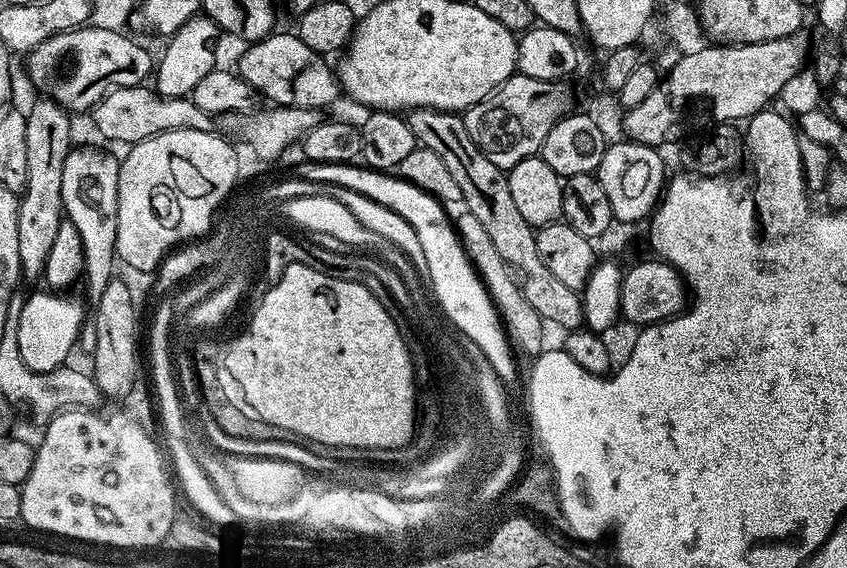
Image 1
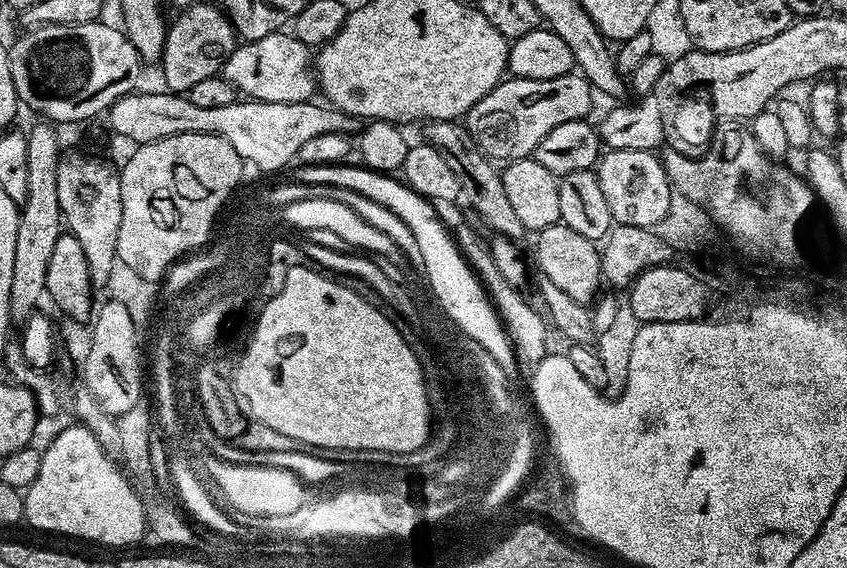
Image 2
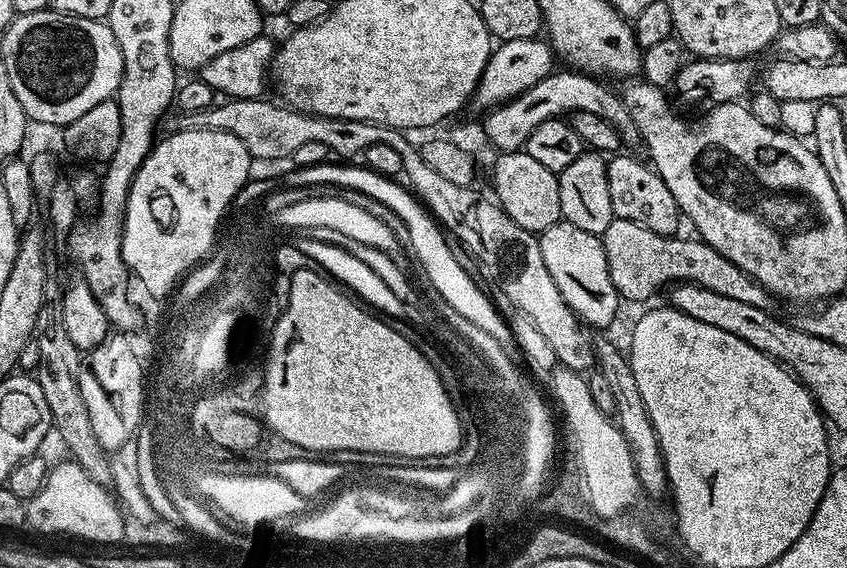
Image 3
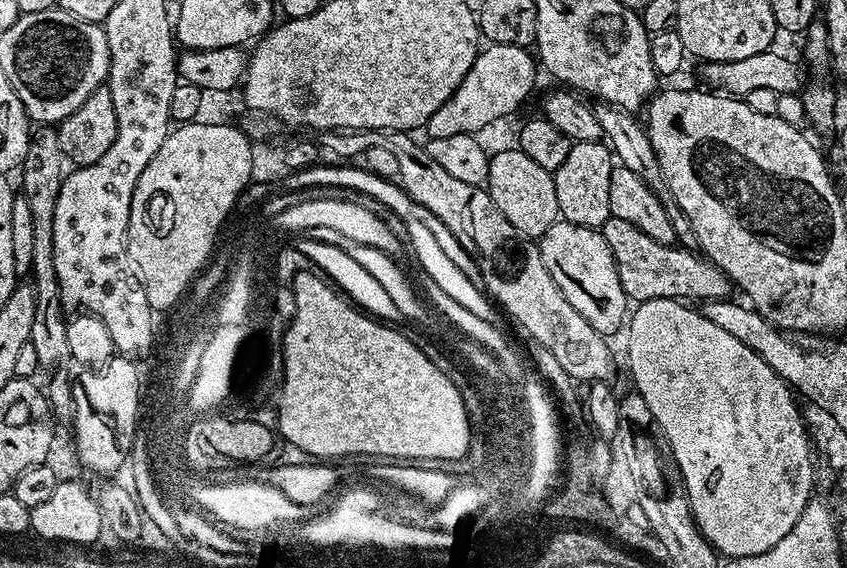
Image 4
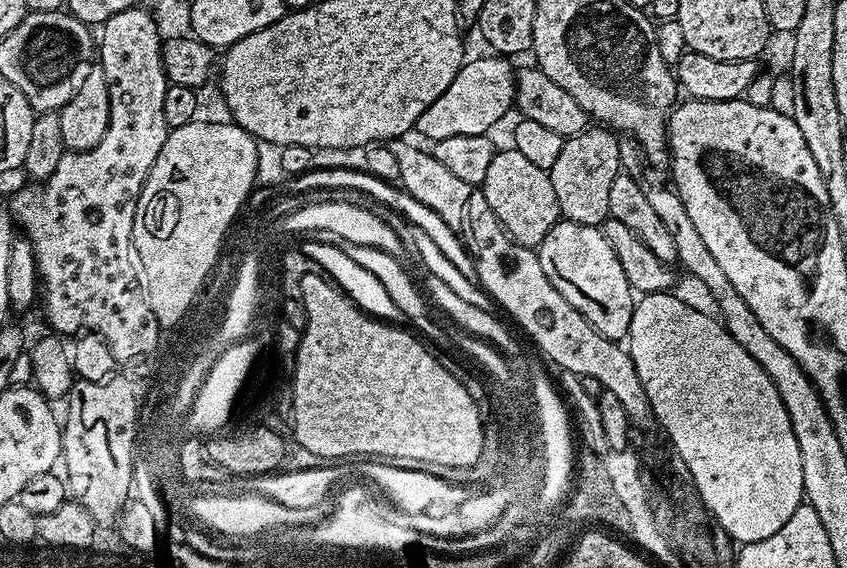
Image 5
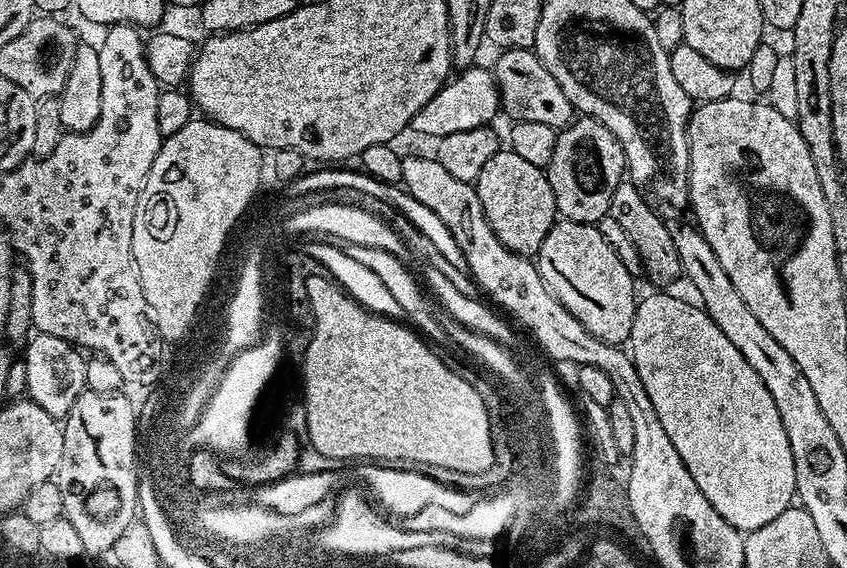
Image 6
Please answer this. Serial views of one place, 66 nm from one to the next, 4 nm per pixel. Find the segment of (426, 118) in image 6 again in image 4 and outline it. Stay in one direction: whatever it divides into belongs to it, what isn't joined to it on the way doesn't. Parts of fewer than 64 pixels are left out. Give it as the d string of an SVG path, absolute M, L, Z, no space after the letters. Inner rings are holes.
M491 44L487 45L486 47L483 47L480 52L477 53L474 65L471 66L470 70L467 71L466 78L462 80L462 84L458 86L458 90L454 92L454 94L449 98L446 102L442 104L430 116L430 118L427 120L425 126L431 136L431 138L450 138L454 137L455 134L468 134L468 135L475 135L480 133L479 131L488 127L490 124L502 119L504 116L508 116L512 113L514 113L522 104L522 102L529 96L530 92L533 90L535 84L536 84L536 68L538 72L538 64L535 60L535 57L527 50L522 47L516 47L516 46L502 46L501 44Z

